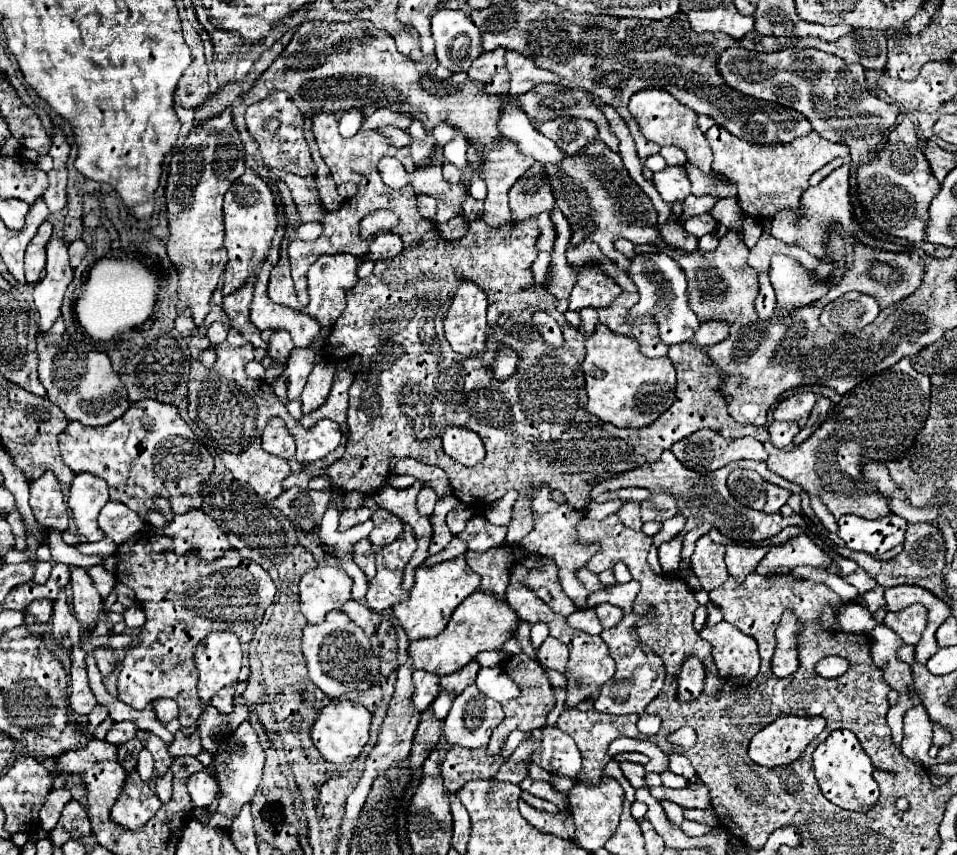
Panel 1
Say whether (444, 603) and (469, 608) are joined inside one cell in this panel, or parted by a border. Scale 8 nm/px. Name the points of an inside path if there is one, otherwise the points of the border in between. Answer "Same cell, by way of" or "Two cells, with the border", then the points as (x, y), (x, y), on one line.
Two cells, with the border (410, 641), (423, 639), (424, 637), (435, 637), (442, 633), (454, 609), (479, 588)

